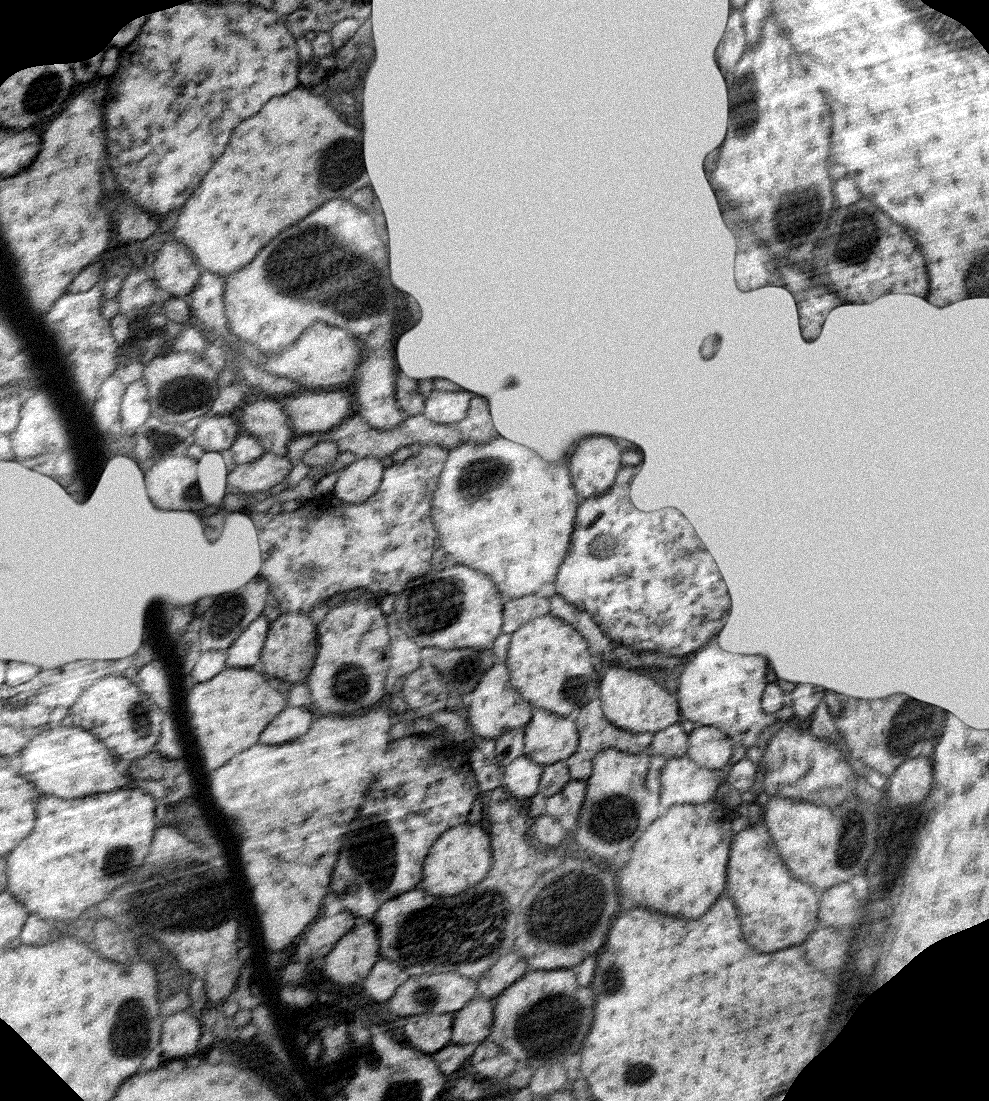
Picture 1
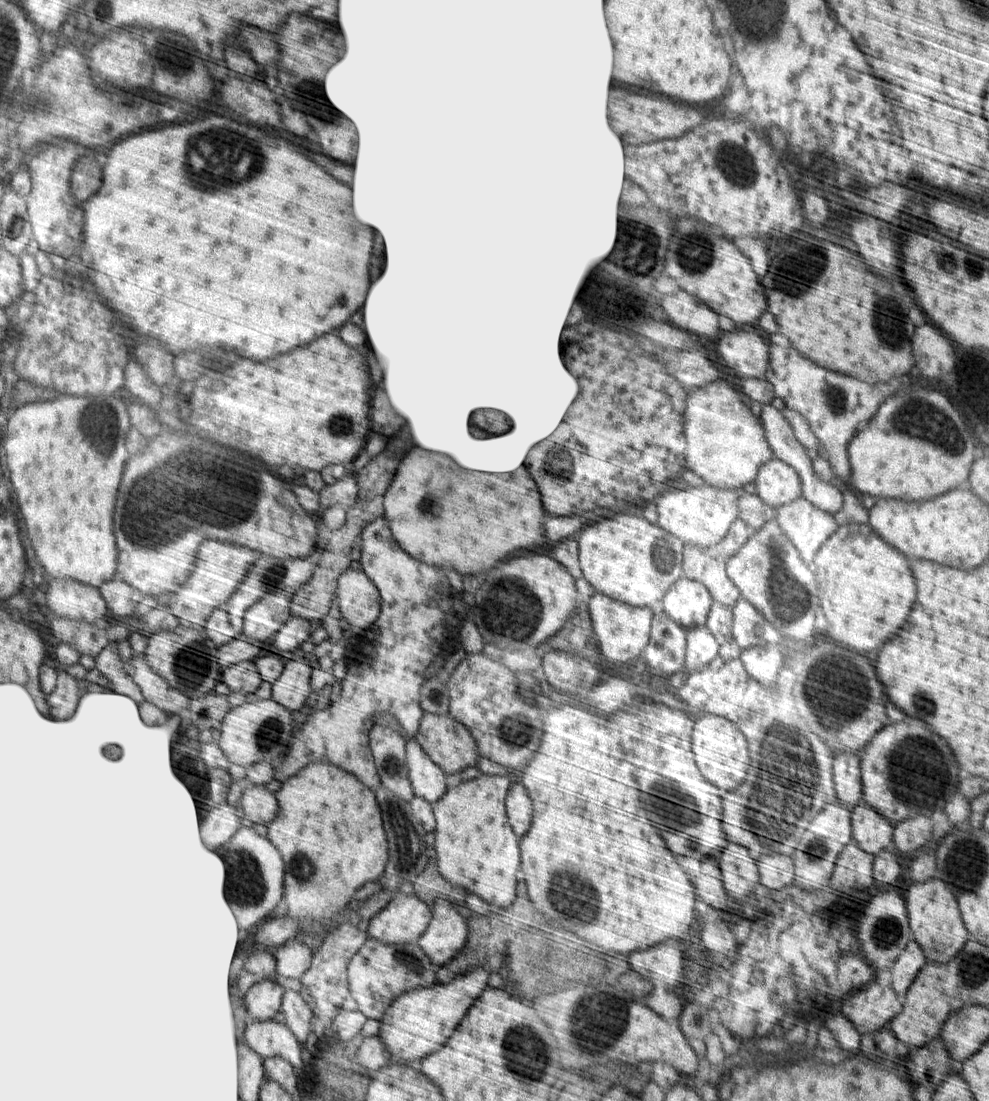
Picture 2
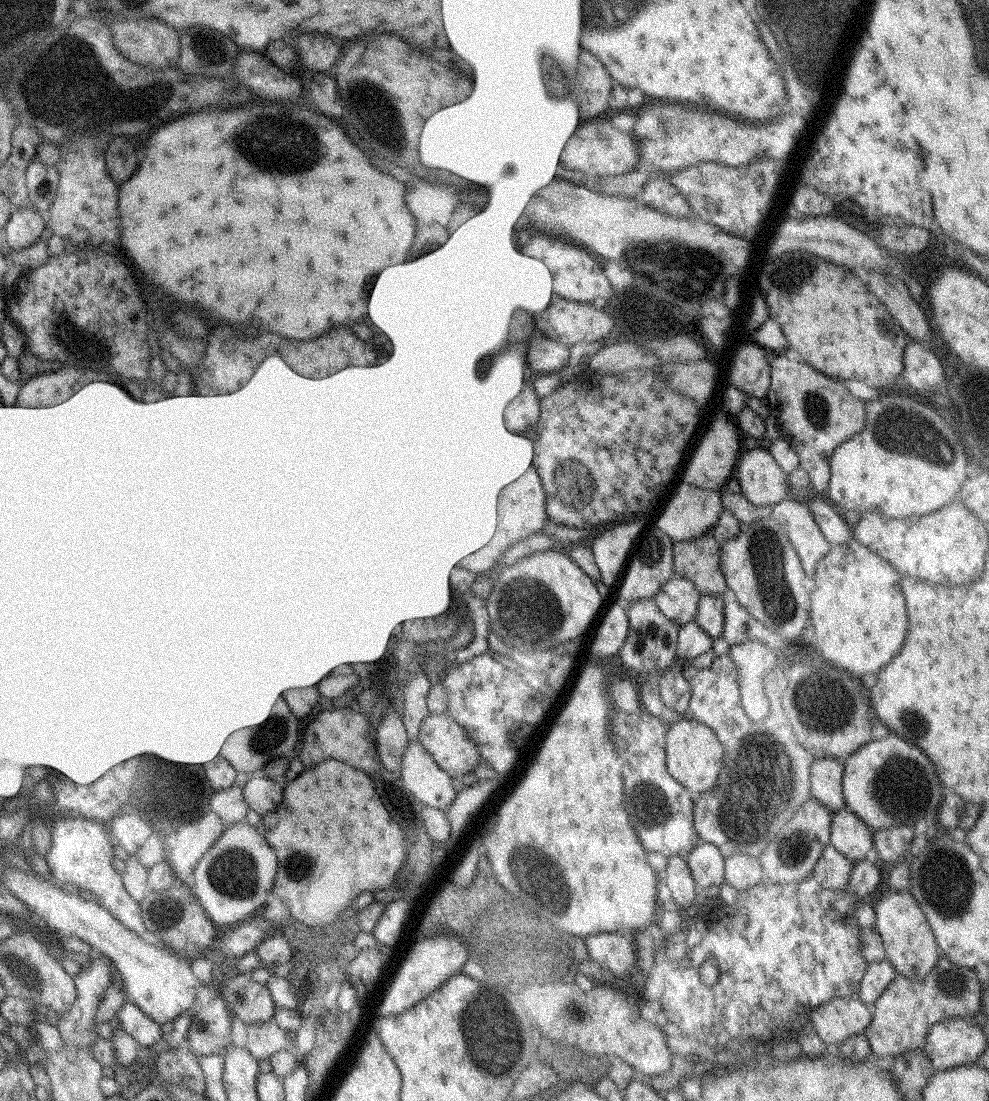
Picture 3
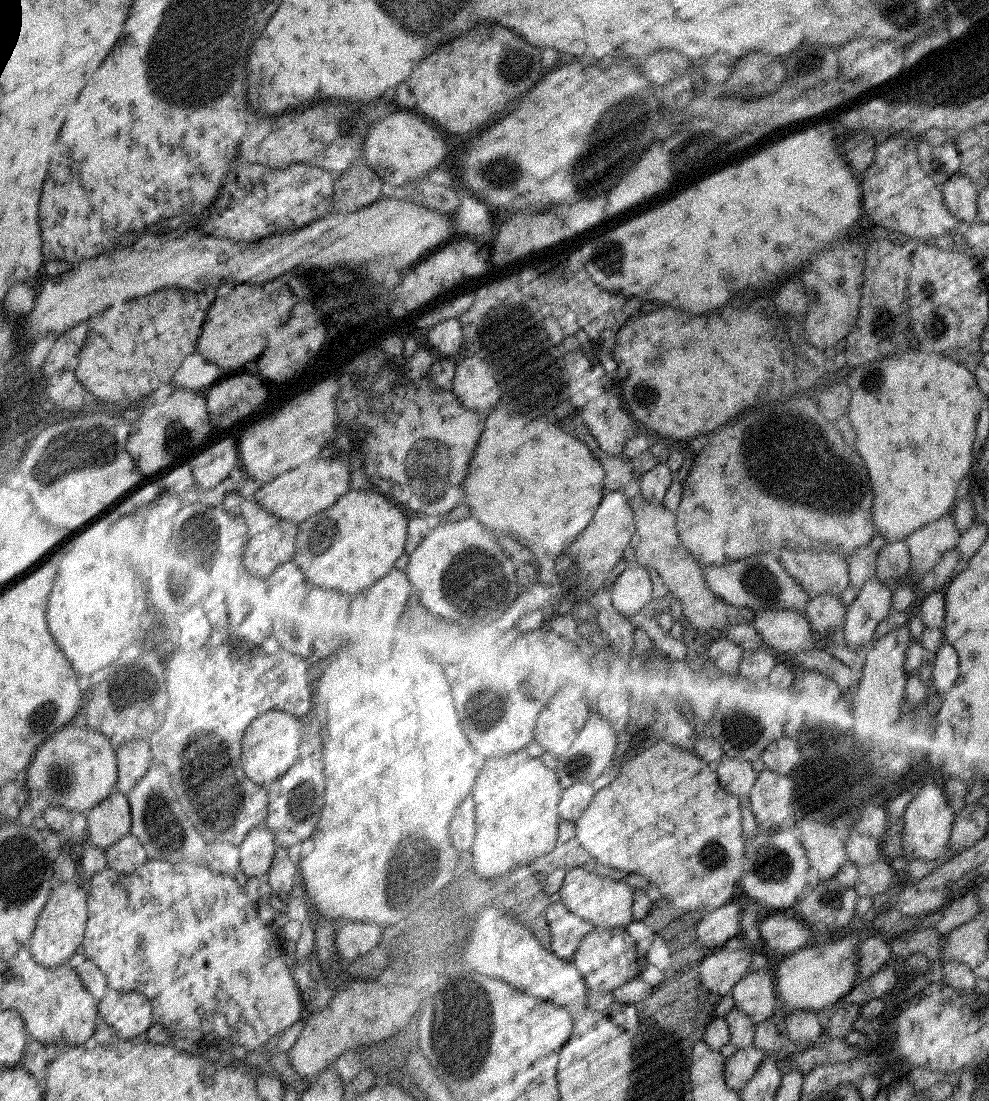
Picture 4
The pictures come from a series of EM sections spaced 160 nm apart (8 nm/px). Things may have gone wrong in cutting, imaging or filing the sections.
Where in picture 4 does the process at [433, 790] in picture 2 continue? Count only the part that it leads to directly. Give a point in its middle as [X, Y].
[594, 750]

